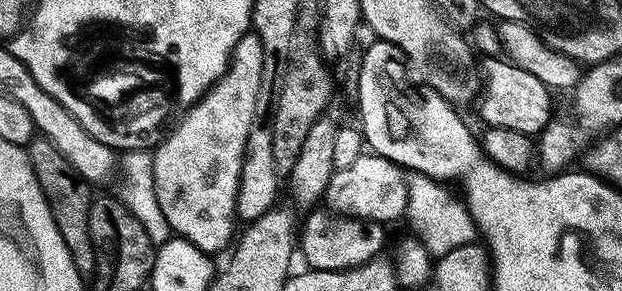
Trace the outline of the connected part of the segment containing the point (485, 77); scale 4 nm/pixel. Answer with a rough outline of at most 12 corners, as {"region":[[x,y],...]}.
{"region":[[505,58],[481,61],[483,125],[534,138],[551,89]]}

